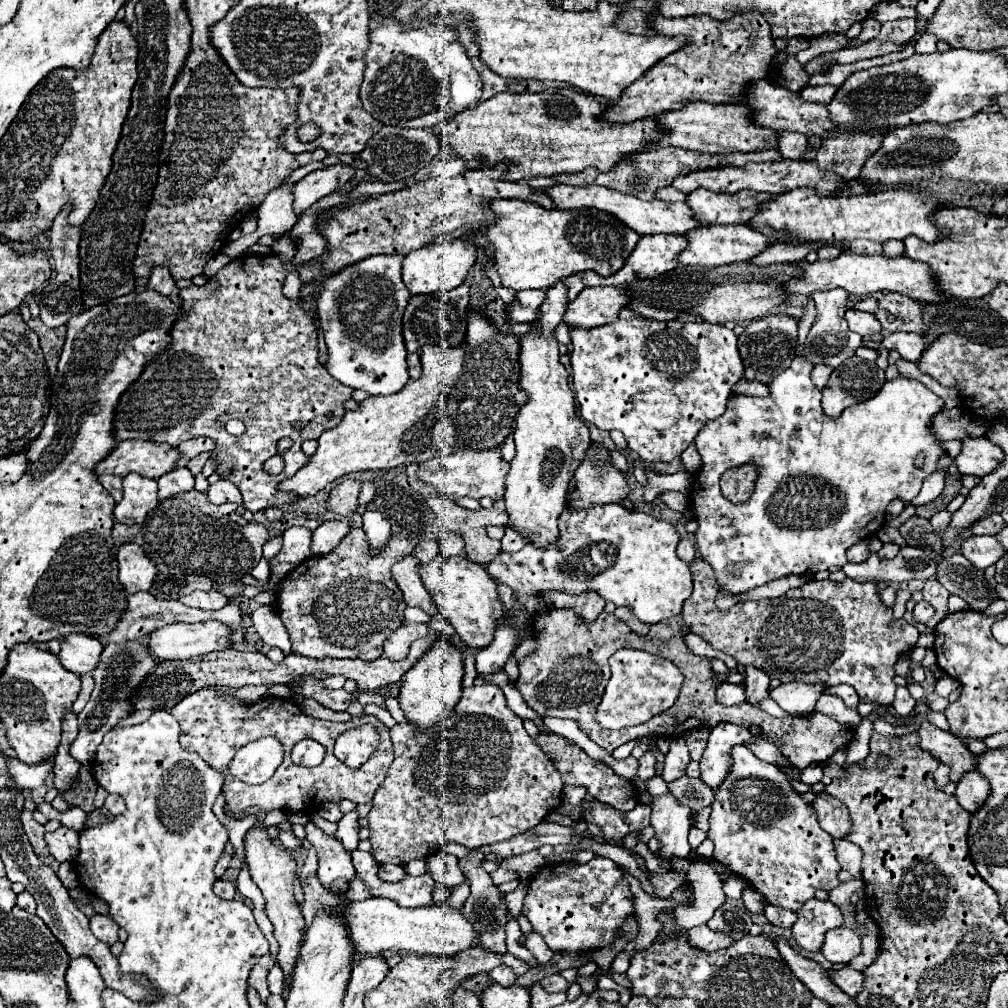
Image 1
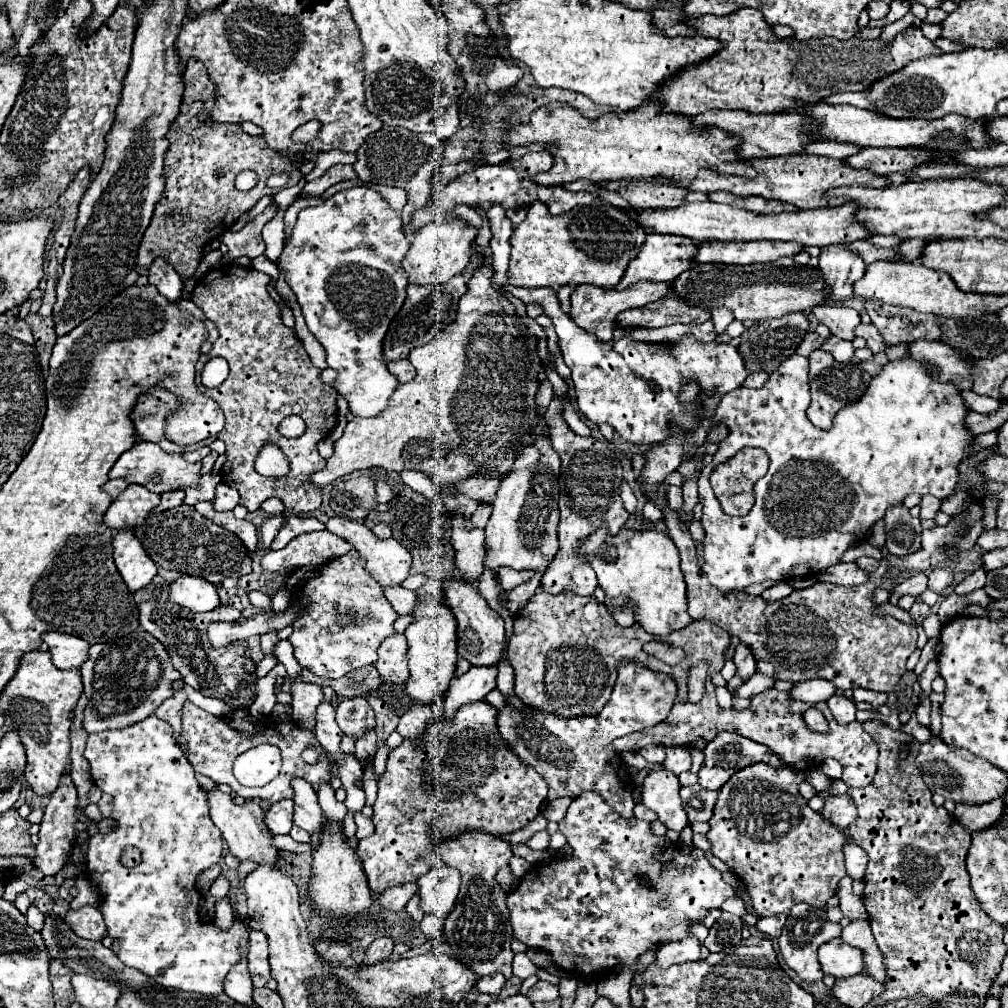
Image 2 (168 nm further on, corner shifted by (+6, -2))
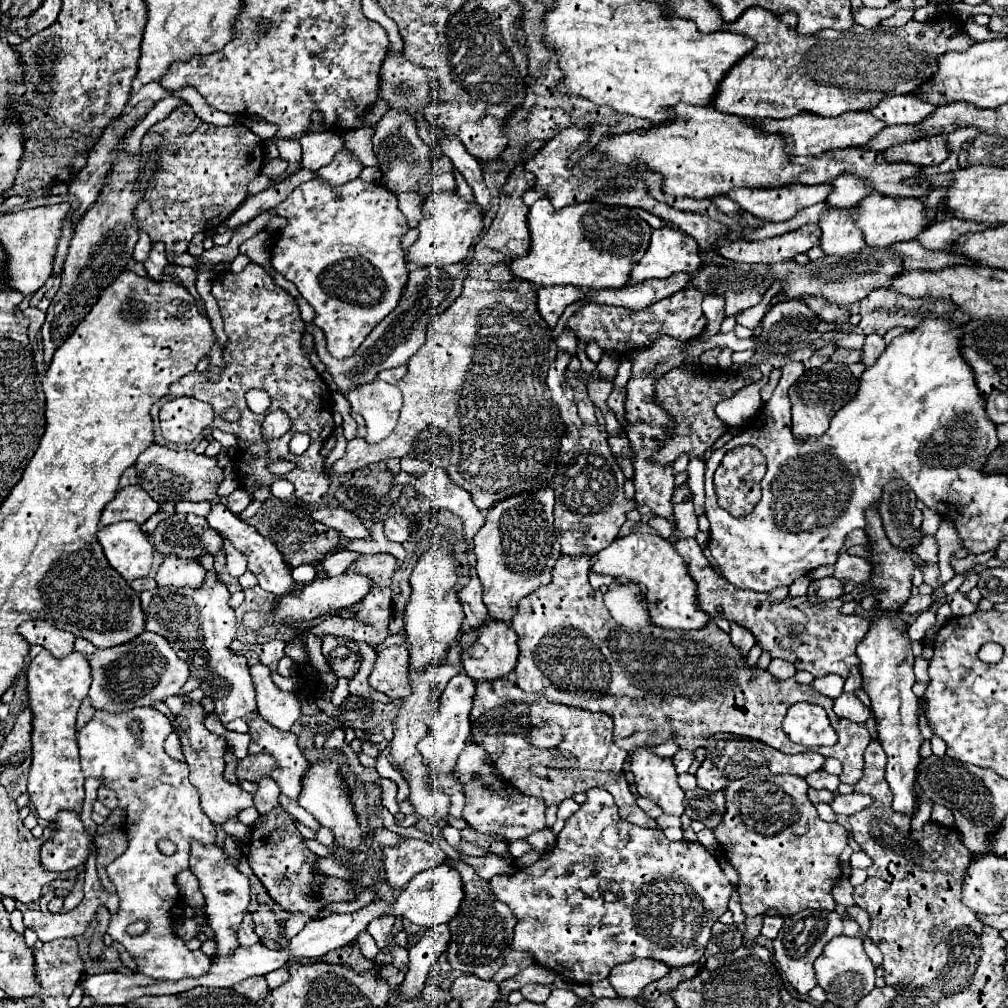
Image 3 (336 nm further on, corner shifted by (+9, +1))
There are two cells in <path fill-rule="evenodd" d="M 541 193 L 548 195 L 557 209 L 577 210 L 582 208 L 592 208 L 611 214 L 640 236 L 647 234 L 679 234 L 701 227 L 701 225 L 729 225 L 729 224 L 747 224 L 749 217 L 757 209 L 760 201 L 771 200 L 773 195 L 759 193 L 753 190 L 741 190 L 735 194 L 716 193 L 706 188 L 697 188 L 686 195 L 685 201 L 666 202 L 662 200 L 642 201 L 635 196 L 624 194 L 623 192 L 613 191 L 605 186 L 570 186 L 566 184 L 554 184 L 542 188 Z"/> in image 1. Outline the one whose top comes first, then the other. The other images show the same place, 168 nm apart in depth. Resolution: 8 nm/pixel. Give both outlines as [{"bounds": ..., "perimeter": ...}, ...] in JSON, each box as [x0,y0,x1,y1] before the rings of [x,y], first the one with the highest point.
[{"bounds":[540,183,701,236],"perimeter":[[[558,183],[554,184],[554,186],[542,188],[540,191],[552,199],[557,209],[577,210],[592,208],[601,210],[602,212],[611,214],[621,224],[625,224],[625,226],[628,226],[634,232],[638,232],[640,236],[660,233],[685,235],[690,230],[701,227],[700,223],[697,223],[696,219],[693,219],[692,211],[689,211],[689,206],[687,206],[685,201],[666,202],[657,199],[642,201],[635,196],[598,185],[570,186]]]},{"bounds":[685,188,772,225],"perimeter":[[[697,188],[686,195],[685,203],[692,211],[693,219],[700,225],[747,224],[757,204],[771,200],[772,197],[767,193],[747,189],[729,194]]]}]

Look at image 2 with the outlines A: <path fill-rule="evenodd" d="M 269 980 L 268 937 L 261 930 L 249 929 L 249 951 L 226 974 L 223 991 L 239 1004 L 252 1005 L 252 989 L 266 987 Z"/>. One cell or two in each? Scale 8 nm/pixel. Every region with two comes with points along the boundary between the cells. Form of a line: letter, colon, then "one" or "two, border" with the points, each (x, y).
A: two, border (247, 953), (246, 967), (253, 987)

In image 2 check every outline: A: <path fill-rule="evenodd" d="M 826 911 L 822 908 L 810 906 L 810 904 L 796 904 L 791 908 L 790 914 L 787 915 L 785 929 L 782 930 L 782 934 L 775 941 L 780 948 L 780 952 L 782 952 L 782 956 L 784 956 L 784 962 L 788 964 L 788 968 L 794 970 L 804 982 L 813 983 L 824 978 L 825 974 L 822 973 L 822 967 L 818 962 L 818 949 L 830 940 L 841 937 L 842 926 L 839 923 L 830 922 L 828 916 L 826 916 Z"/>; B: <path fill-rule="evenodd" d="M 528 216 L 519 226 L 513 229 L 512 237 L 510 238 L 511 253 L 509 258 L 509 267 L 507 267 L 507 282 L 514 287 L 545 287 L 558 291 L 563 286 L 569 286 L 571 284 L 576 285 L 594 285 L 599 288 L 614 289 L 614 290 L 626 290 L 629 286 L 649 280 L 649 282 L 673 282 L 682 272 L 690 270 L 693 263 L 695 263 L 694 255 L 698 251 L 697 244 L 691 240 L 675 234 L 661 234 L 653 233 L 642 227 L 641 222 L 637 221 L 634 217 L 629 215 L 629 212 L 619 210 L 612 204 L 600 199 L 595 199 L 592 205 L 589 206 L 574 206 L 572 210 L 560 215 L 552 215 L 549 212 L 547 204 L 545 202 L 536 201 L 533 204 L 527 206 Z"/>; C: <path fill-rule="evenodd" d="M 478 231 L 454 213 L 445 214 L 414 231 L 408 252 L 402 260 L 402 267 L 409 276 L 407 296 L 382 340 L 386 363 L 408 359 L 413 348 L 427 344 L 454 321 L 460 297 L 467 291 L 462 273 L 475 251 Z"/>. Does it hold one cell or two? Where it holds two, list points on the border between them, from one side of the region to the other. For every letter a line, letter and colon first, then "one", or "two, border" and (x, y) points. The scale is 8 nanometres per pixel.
A: one
B: two, border (649, 231), (639, 251), (629, 262), (621, 279), (614, 288)
C: two, border (461, 274), (454, 274), (443, 283), (409, 283)

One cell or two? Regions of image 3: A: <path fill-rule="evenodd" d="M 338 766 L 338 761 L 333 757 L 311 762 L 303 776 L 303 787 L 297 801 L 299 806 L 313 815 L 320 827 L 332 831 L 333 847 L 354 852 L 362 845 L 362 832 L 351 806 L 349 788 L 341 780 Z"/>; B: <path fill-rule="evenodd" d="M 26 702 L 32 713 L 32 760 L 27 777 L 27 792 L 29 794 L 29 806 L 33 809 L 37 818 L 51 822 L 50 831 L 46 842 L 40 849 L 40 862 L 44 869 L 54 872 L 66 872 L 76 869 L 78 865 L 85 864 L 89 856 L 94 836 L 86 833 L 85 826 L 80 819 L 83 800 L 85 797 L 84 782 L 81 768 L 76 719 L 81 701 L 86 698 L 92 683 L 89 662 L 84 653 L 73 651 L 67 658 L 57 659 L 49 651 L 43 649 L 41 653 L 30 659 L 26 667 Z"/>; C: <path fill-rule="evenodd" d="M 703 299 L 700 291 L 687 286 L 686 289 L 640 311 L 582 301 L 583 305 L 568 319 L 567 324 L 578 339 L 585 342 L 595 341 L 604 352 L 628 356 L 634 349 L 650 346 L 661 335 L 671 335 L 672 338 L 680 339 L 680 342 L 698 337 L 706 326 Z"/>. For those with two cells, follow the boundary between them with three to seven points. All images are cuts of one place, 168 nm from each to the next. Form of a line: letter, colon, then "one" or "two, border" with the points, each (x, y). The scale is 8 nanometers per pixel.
A: one
B: two, border (79, 813), (72, 809), (60, 809), (51, 823)
C: one

